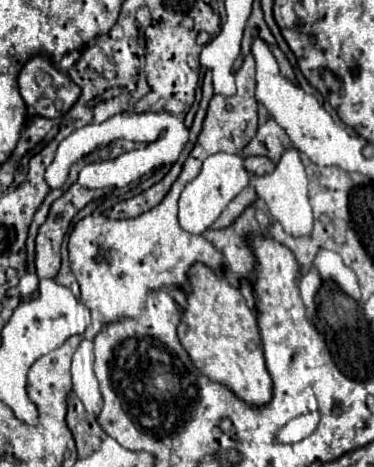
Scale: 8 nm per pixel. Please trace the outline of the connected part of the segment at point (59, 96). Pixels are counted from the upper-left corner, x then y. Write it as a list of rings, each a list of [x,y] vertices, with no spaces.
[[[35,55],[23,65],[23,69],[19,73],[19,91],[27,105],[33,105],[39,115],[49,117],[49,119],[55,119],[55,117],[61,117],[63,113],[67,113],[81,95],[79,85],[73,83],[67,73],[59,71],[59,67],[47,55]]]

